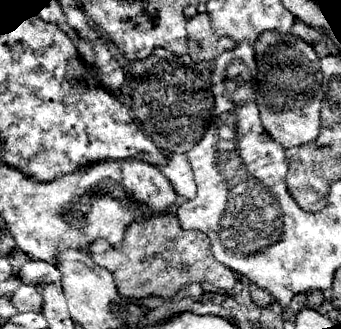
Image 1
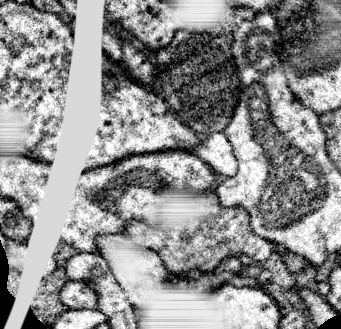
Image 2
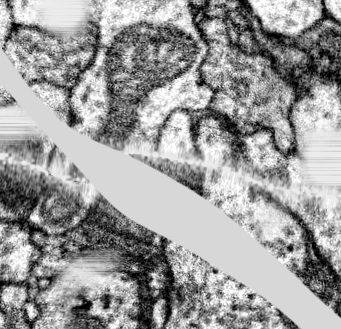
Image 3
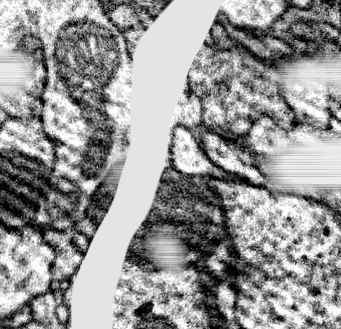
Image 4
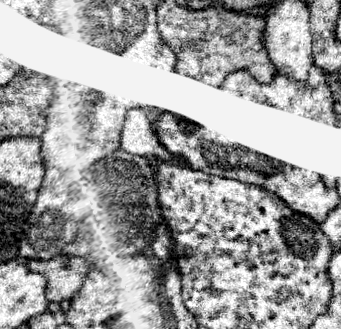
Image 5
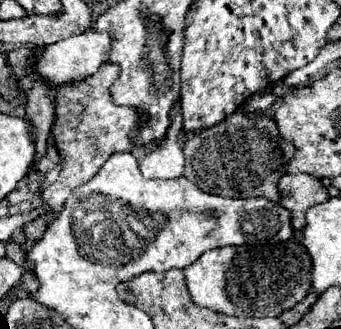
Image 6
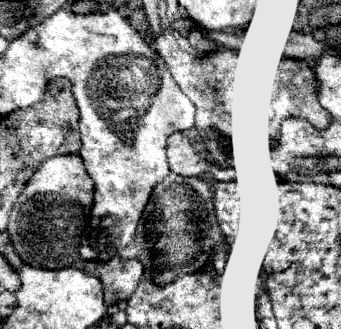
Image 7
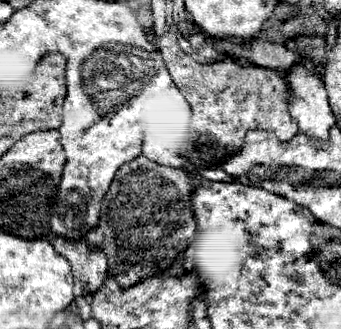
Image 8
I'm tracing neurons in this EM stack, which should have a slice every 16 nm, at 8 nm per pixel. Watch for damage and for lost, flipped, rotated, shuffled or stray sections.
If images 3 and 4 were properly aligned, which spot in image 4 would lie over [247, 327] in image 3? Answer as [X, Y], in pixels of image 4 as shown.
[324, 284]

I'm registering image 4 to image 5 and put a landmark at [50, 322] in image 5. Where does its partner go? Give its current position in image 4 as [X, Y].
[51, 302]

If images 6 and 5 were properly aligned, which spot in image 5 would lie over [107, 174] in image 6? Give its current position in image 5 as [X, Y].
[157, 45]

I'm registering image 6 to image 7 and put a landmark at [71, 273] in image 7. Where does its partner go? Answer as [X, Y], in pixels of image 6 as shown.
[309, 241]

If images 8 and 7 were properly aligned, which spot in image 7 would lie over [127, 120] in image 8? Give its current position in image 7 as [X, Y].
[148, 138]

